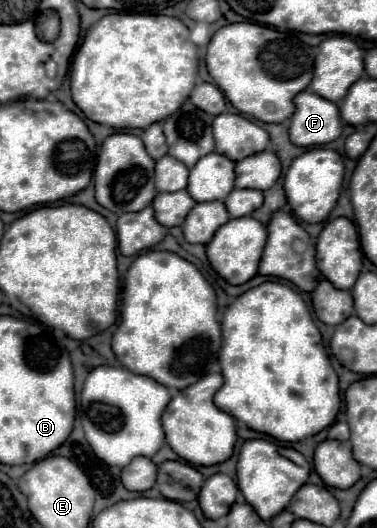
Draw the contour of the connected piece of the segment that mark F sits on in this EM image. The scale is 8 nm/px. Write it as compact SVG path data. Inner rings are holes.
M304 90L294 98L296 112L290 118L290 140L300 148L320 146L336 140L342 132L338 106L326 98Z

